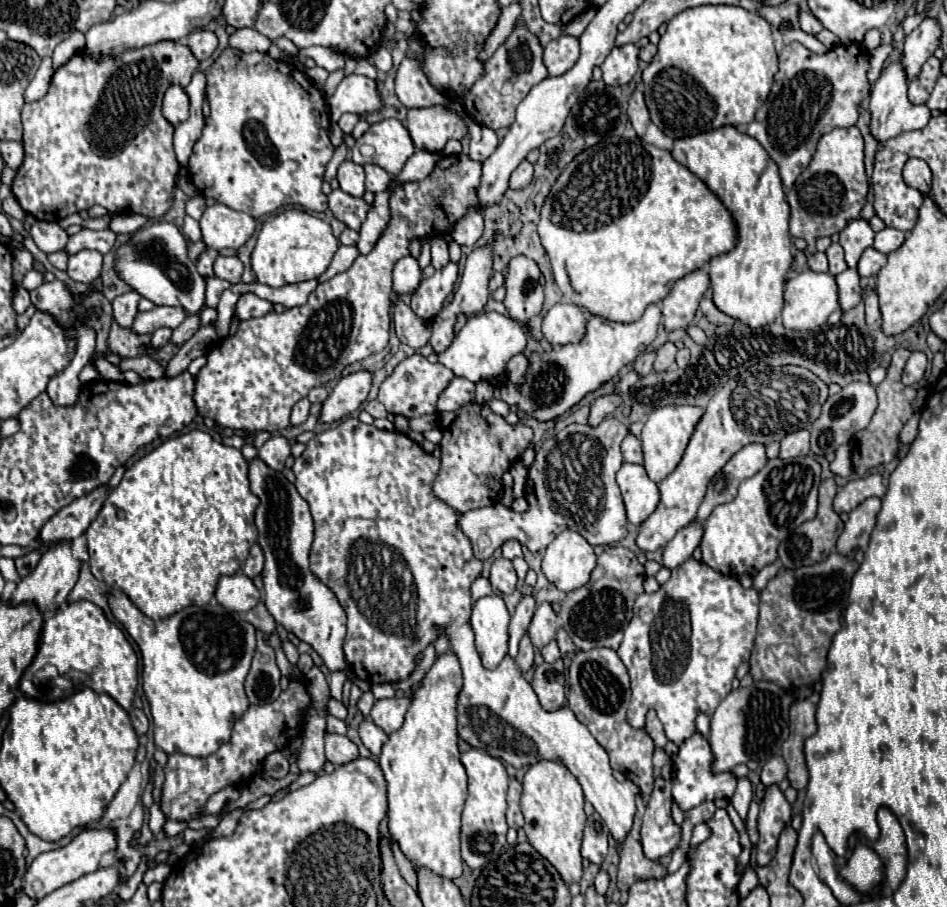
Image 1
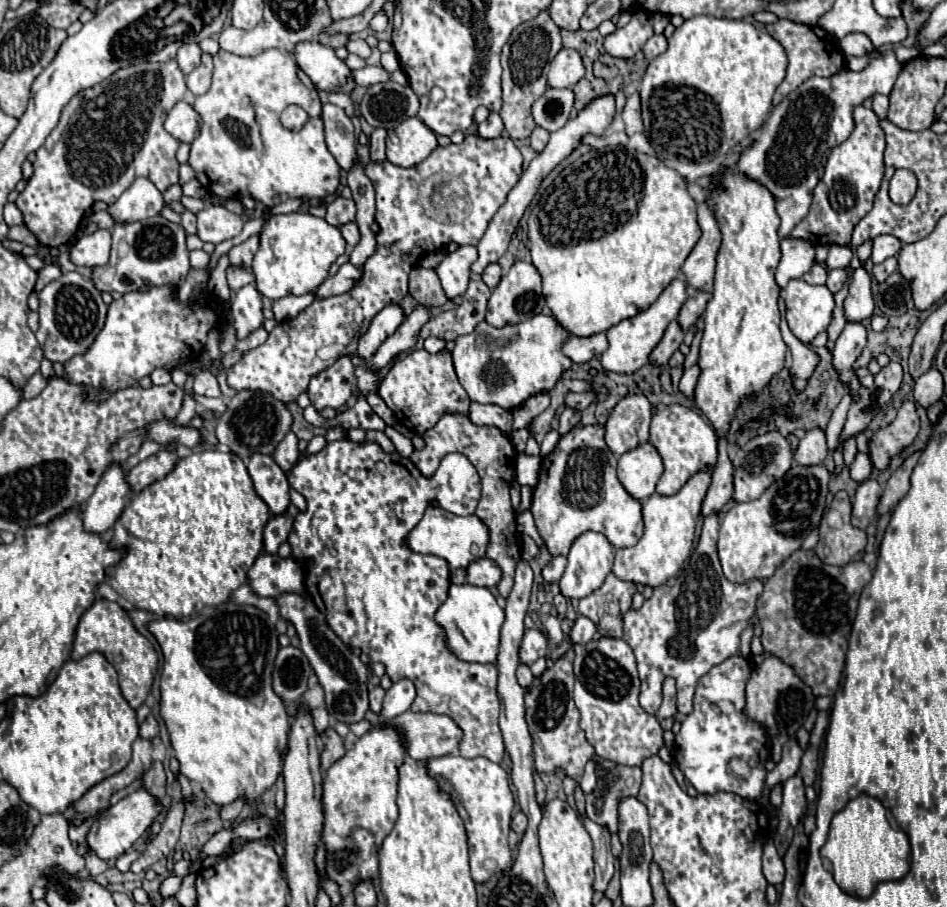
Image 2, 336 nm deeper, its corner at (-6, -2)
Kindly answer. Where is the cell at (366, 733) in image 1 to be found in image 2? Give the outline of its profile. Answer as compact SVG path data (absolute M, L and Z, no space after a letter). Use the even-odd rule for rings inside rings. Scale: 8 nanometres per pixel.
M377 686L377 688L373 688L373 690L369 692L369 708L371 708L371 712L375 712L375 714L381 712L383 696L385 696L385 690L383 690L381 686Z

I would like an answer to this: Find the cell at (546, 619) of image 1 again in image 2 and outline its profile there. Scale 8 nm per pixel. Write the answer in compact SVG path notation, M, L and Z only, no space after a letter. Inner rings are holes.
M539 628L525 630L525 636L523 636L523 642L521 642L521 648L519 648L521 662L531 666L537 658L547 656L547 654L549 654L549 648L547 648L545 634Z

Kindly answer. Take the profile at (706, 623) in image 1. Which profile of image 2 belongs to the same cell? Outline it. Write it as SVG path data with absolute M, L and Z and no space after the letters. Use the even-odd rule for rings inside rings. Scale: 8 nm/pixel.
M717 514L705 518L701 536L697 542L697 554L701 558L689 558L689 564L685 564L679 584L663 584L653 590L653 596L643 602L641 608L629 608L623 614L623 640L633 648L635 658L637 658L637 668L639 668L639 678L641 678L641 694L639 694L639 704L647 714L655 714L661 704L661 684L665 678L675 678L677 682L677 710L681 714L689 714L693 708L693 692L703 674L707 674L713 666L725 662L731 656L739 654L739 644L741 644L741 632L753 624L755 618L755 602L759 594L763 592L763 582L759 580L749 580L743 584L733 584L729 582L719 566L717 560Z

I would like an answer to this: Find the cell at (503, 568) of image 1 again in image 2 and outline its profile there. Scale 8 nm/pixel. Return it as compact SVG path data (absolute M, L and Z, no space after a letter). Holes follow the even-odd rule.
M481 558L481 560L471 562L467 566L467 582L473 584L473 586L493 588L501 582L501 578L503 578L501 568L489 558Z

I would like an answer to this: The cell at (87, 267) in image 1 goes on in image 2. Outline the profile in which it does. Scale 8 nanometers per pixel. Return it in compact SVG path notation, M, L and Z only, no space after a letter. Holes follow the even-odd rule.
M97 230L89 236L79 238L71 246L71 250L69 250L71 262L75 266L87 266L87 268L103 266L105 262L109 262L109 248L111 248L111 232Z

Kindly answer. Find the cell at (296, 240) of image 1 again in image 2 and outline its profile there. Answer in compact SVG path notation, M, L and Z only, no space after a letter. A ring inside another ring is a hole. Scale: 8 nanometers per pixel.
M293 212L271 216L263 230L259 250L253 258L253 274L257 280L257 290L271 298L283 298L287 294L307 294L313 292L329 274L329 266L345 252L345 240L339 228L327 224L309 212Z

